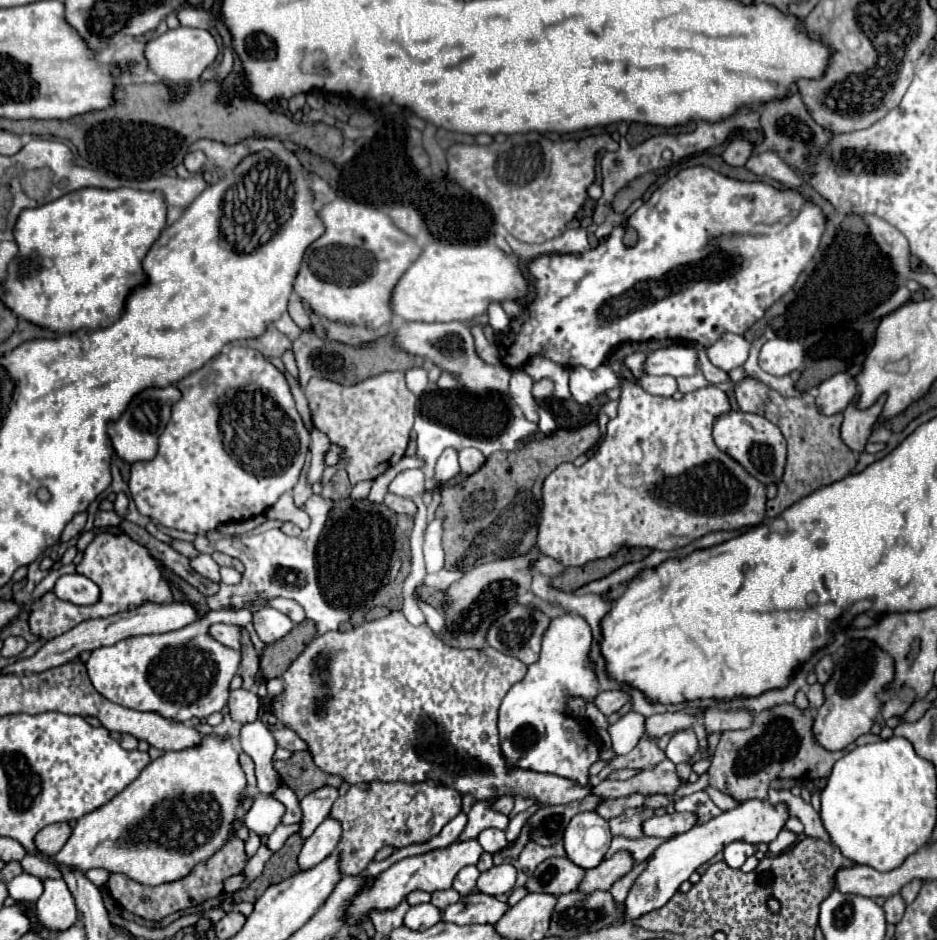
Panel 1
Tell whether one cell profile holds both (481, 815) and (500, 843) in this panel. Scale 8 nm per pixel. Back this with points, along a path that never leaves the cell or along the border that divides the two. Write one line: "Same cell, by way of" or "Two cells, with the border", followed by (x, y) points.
Two cells, with the border (478, 839), (479, 834), (481, 834), (481, 832), (484, 832), (485, 830), (488, 830), (489, 828), (496, 828), (505, 831)

